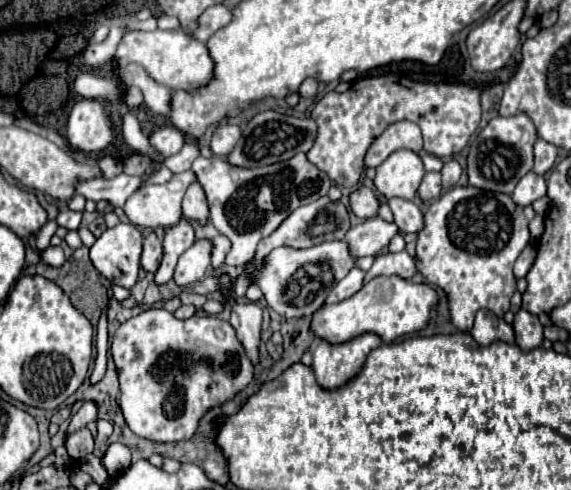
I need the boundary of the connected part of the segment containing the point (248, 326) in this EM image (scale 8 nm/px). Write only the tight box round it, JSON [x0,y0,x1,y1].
[222,276,262,364]

